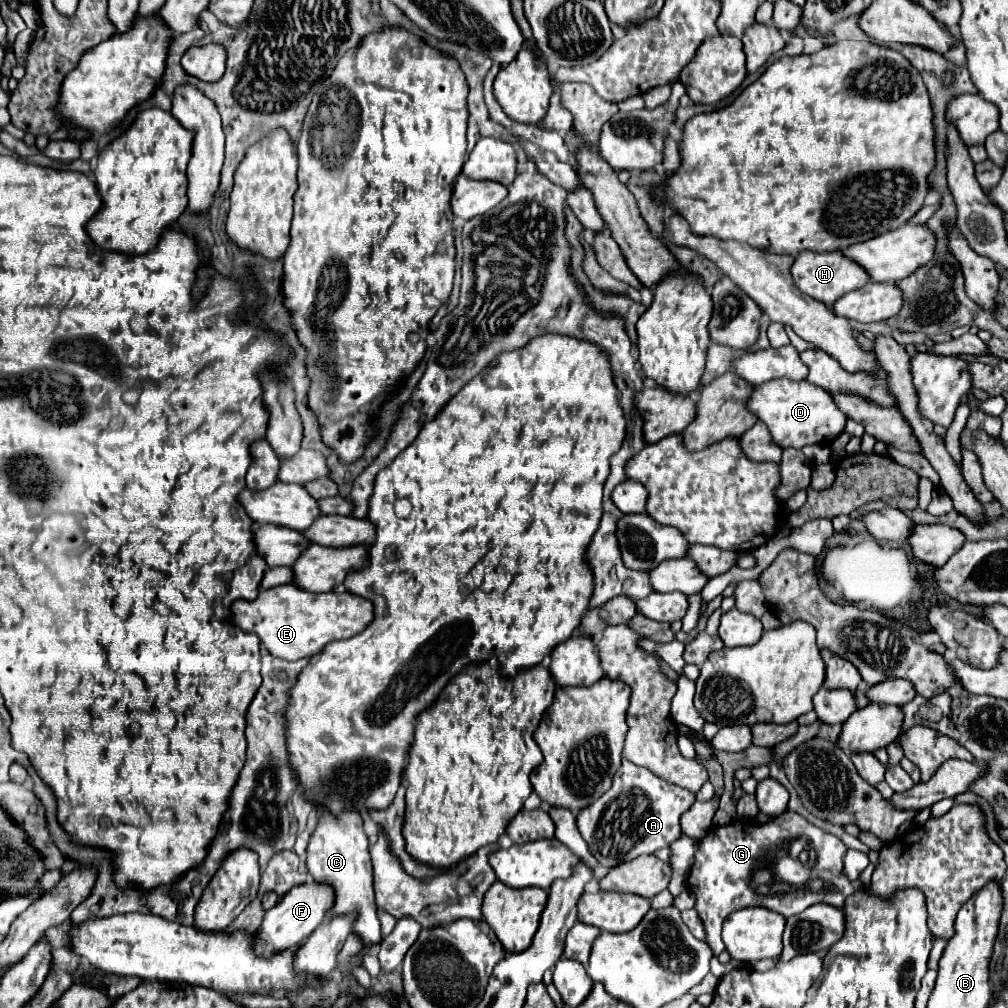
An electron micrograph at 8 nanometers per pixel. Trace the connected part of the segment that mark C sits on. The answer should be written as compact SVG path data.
M322 811L316 831L308 843L306 865L310 877L316 883L324 883L334 889L334 907L330 909L330 917L356 913L352 933L362 939L364 947L378 945L382 941L382 933L376 915L372 891L372 863L368 853L368 837L362 829L362 817L356 811L342 811L338 817L334 817L330 811Z

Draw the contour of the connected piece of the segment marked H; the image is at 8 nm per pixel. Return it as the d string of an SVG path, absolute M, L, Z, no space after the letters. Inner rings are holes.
M804 251L792 263L792 281L808 297L824 303L826 307L832 307L832 303L838 297L842 297L844 293L850 293L858 287L864 287L868 283L868 275L860 265L852 263L852 259L846 259L840 251L834 251L834 253Z

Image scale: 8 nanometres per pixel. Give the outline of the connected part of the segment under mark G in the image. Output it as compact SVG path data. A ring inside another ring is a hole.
M786 811L766 825L758 823L756 819L742 819L742 821L734 821L732 825L712 827L708 835L698 843L698 849L694 853L694 863L688 875L688 887L696 893L696 911L704 923L708 945L712 947L714 957L718 957L724 951L724 943L720 937L722 921L738 909L760 905L778 911L784 917L798 915L800 911L816 903L828 903L842 909L846 897L856 893L854 883L844 875L846 851L848 847L838 837L818 829L816 825L808 823L804 817L800 817L794 811ZM794 841L804 841L804 847L798 853L798 857L790 855L790 847Z

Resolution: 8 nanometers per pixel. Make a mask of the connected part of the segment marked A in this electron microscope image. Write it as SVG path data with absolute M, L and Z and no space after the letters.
M622 759L612 787L598 801L578 813L576 825L596 861L604 869L612 869L624 861L650 855L656 849L668 847L672 841L676 841L682 835L680 817L690 809L692 803L694 793L688 789L680 789L678 785L660 779L648 769Z

